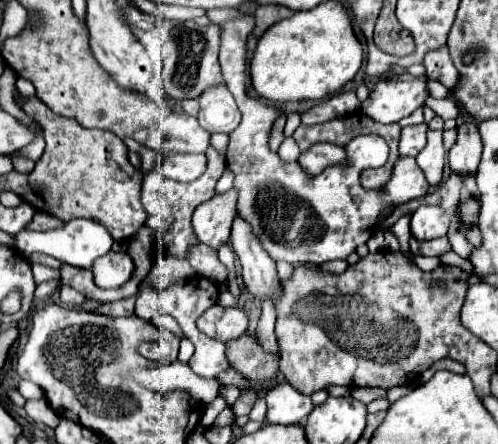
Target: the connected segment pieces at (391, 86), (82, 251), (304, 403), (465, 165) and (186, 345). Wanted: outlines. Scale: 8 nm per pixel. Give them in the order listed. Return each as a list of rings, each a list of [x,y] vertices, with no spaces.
[[[400,73],[392,79],[382,79],[362,103],[362,111],[378,123],[396,123],[412,111],[426,105],[428,79]]]
[[[76,219],[70,223],[64,223],[64,227],[54,229],[54,231],[26,231],[22,229],[22,233],[16,233],[16,247],[20,253],[30,255],[30,253],[46,253],[56,257],[62,263],[74,265],[74,267],[82,267],[82,269],[90,269],[94,265],[94,261],[102,255],[106,255],[112,247],[112,237],[108,233],[108,229],[104,225],[100,225],[98,221],[92,219]]]
[[[288,381],[268,389],[266,403],[268,403],[268,415],[266,415],[268,423],[280,423],[280,425],[304,423],[302,419],[314,409],[310,397],[294,389]]]
[[[462,123],[458,127],[458,139],[448,153],[448,165],[456,175],[472,175],[478,171],[482,155],[482,141],[478,137],[476,123]]]
[[[186,337],[181,338],[178,360],[182,362],[188,362],[192,357],[194,350],[193,344]]]

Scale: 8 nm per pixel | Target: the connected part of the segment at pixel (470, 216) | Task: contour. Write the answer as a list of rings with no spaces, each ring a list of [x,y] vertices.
[[[466,199],[462,205],[460,205],[460,221],[464,223],[472,223],[478,215],[478,201],[476,199]]]

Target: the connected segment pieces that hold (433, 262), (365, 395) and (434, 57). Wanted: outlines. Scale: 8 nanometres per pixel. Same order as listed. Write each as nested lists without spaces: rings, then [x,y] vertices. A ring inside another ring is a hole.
[[[410,255],[410,261],[420,267],[422,271],[432,271],[436,265],[440,265],[438,257],[420,257],[420,255]]]
[[[352,389],[350,395],[352,395],[354,399],[360,399],[362,403],[370,403],[372,399],[386,397],[386,391],[380,391],[380,389]]]
[[[440,47],[434,51],[428,51],[424,55],[424,67],[430,79],[440,81],[444,87],[450,89],[450,85],[454,85],[454,81],[458,81],[458,71],[454,69],[452,61],[450,61],[450,51],[448,47]]]

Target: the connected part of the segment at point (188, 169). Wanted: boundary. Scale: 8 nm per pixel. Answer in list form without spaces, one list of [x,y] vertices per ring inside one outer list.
[[[170,153],[164,157],[162,163],[164,163],[162,165],[164,175],[174,181],[182,181],[182,183],[194,181],[206,171],[206,155],[204,153],[198,153],[198,155]]]

